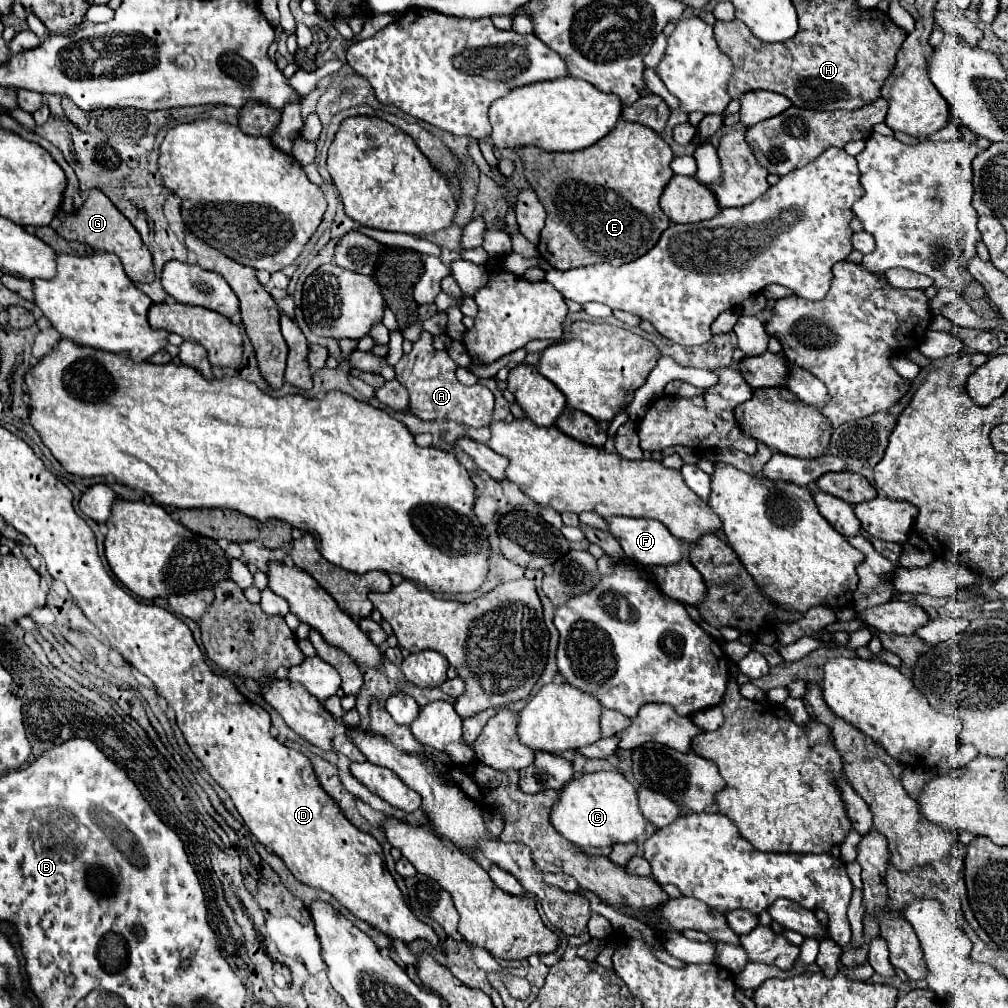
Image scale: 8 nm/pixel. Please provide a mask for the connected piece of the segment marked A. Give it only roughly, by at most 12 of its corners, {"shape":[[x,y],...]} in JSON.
{"shape":[[422,330],[394,366],[422,420],[488,426],[494,396],[462,386]]}

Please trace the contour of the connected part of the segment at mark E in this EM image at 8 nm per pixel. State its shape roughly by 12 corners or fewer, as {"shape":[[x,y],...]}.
{"shape":[[618,120],[578,152],[520,148],[556,270],[654,248],[674,152]]}

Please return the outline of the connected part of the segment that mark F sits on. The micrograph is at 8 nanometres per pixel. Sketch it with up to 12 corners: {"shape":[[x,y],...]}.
{"shape":[[608,518],[626,558],[672,566],[692,544],[652,518]]}

